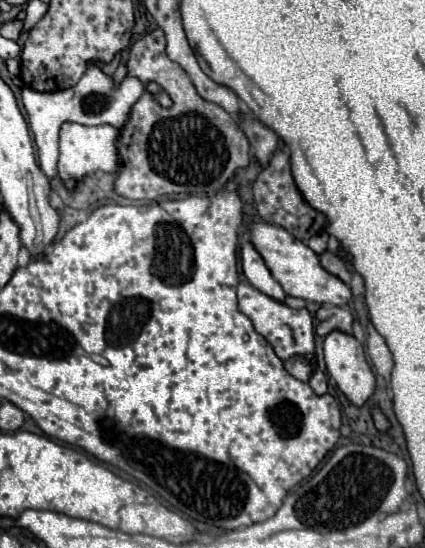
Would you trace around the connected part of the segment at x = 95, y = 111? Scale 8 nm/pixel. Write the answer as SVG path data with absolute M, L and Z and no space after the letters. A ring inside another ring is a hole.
M90 65L86 75L70 89L54 91L54 93L38 93L34 89L22 89L22 103L28 115L30 131L34 133L34 141L38 145L38 161L42 171L52 179L56 177L56 163L58 163L58 131L60 125L72 121L80 125L116 125L122 127L128 119L128 113L136 99L142 95L144 85L134 79L126 77L120 87L114 87L112 79L104 75L98 67Z

